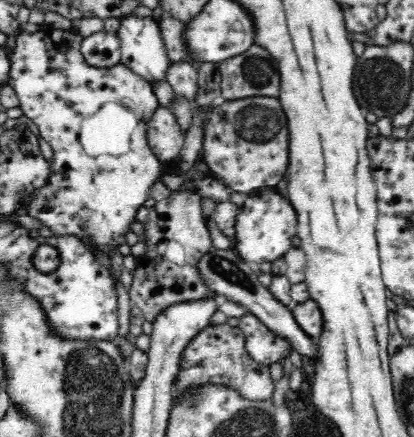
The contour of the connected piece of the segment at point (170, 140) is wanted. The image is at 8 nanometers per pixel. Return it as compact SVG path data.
M160 106L148 122L149 147L161 163L177 160L185 134L181 133L181 126L169 108Z

